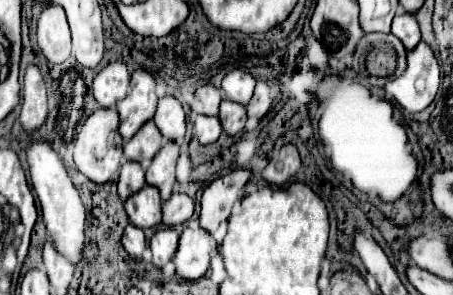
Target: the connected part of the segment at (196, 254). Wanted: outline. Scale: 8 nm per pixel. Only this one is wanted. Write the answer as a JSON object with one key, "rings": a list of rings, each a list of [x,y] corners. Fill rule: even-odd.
{"rings":[[[187,227],[181,233],[179,249],[173,257],[179,279],[201,279],[205,277],[211,261],[211,251],[217,249],[215,239],[201,231],[201,227]]]}

